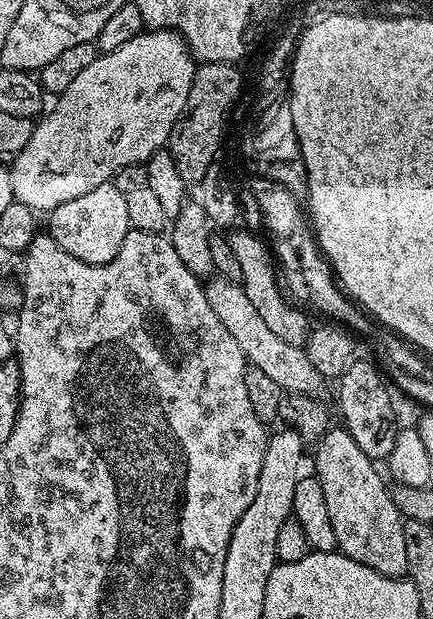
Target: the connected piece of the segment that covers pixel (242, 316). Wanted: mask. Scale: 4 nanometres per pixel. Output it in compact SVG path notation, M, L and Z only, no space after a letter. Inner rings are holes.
M213 276L204 283L204 288L207 304L211 304L211 312L219 316L219 324L223 324L223 328L227 328L227 332L235 339L235 344L239 344L248 365L261 369L269 379L275 380L282 392L312 395L318 393L317 389L323 386L323 379L319 372L315 372L311 360L307 360L304 349L295 344L287 344L287 340L275 336L275 332L267 328L241 283L232 283L231 280Z

